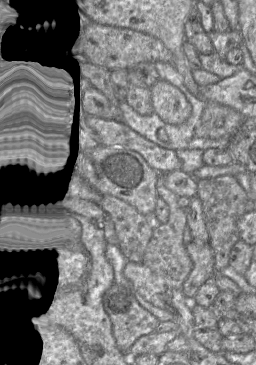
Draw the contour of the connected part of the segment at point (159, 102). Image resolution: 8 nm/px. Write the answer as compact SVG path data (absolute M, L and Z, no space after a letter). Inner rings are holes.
M159 79L150 87L153 112L165 123L181 125L192 113L192 106L176 86Z

